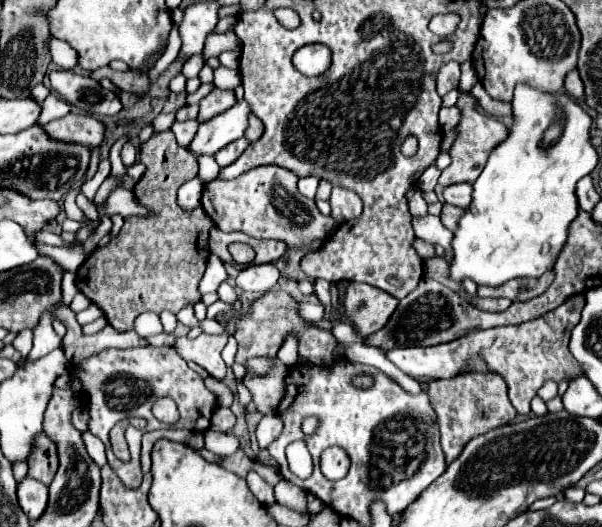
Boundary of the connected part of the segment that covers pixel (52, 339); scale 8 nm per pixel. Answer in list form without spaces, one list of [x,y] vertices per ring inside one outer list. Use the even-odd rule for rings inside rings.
[[[44,314],[38,328],[34,328],[33,346],[28,354],[29,360],[37,360],[60,346],[60,338],[52,330],[52,316]]]

